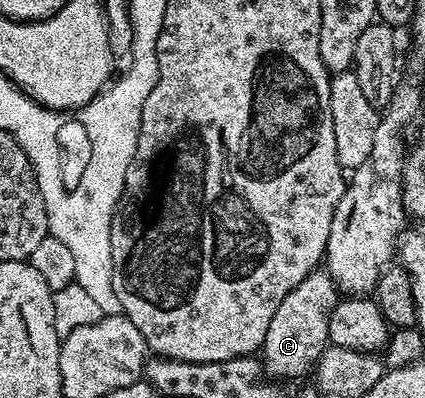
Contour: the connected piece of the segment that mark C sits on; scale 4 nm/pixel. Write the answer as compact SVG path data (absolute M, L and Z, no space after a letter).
M318 270L307 274L307 278L279 302L279 310L275 310L271 318L261 347L261 361L270 379L299 378L314 369L329 344L329 318L338 299L337 283L329 277L328 271Z

